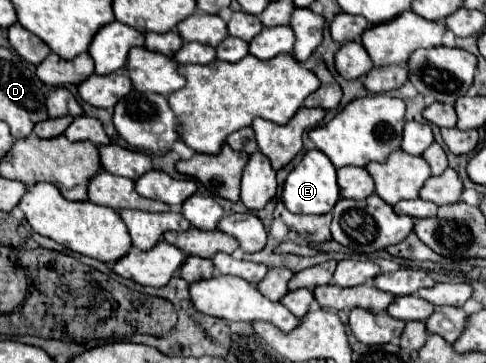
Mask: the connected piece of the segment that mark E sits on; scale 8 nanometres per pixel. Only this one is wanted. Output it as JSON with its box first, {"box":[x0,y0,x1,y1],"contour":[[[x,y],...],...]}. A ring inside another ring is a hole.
{"box":[282,149,340,215],"contour":[[[312,149],[304,155],[304,159],[290,171],[282,185],[282,201],[292,213],[310,213],[324,215],[330,213],[336,201],[340,199],[340,187],[336,183],[336,167],[332,161],[318,149]]]}

